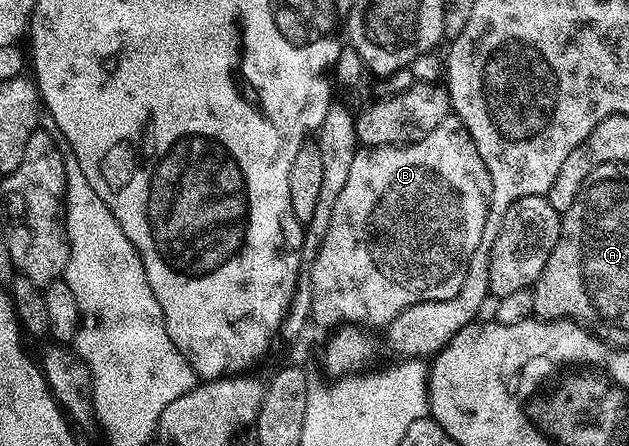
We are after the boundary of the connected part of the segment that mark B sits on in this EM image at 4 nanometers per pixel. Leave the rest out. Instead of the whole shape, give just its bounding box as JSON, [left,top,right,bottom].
[309,114,491,330]

